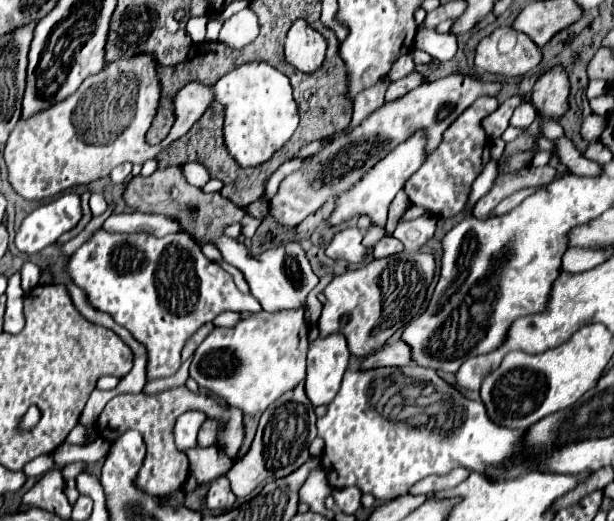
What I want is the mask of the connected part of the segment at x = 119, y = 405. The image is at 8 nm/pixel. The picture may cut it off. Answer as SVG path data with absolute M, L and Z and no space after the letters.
M185 385L183 387L173 387L173 389L165 389L161 393L155 395L117 395L111 399L111 403L105 405L101 417L99 417L99 435L103 435L105 439L113 441L113 437L119 437L121 433L129 431L129 429L137 429L141 431L145 445L147 445L147 457L145 463L137 475L137 485L147 491L149 495L171 495L175 491L181 491L187 477L189 477L189 461L187 455L183 455L183 451L179 451L175 447L173 441L173 425L177 421L177 417L189 409L199 409L203 411L207 417L217 417L225 421L225 429L221 431L219 437L219 445L223 449L227 449L227 457L235 459L235 455L241 449L241 443L245 439L245 427L243 427L243 411L237 407L223 407L219 401L215 401L209 395L201 395L201 393L191 393Z

